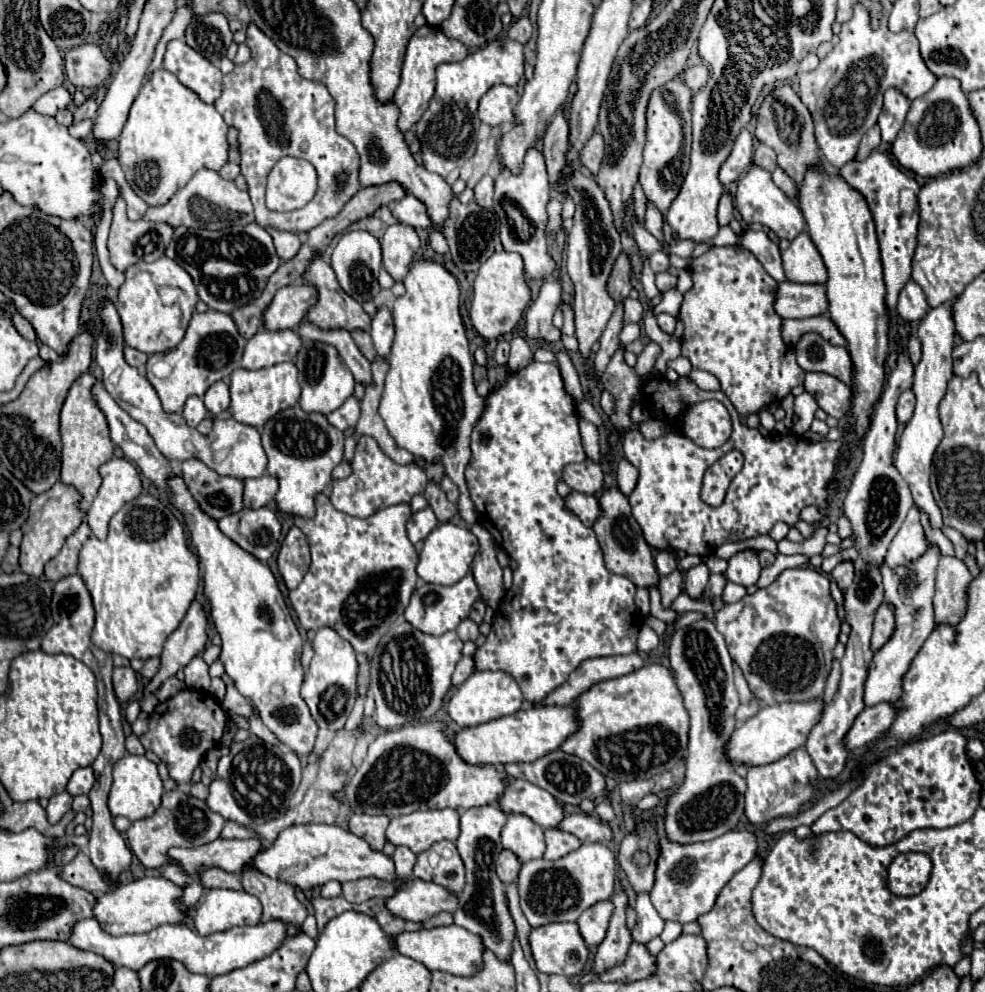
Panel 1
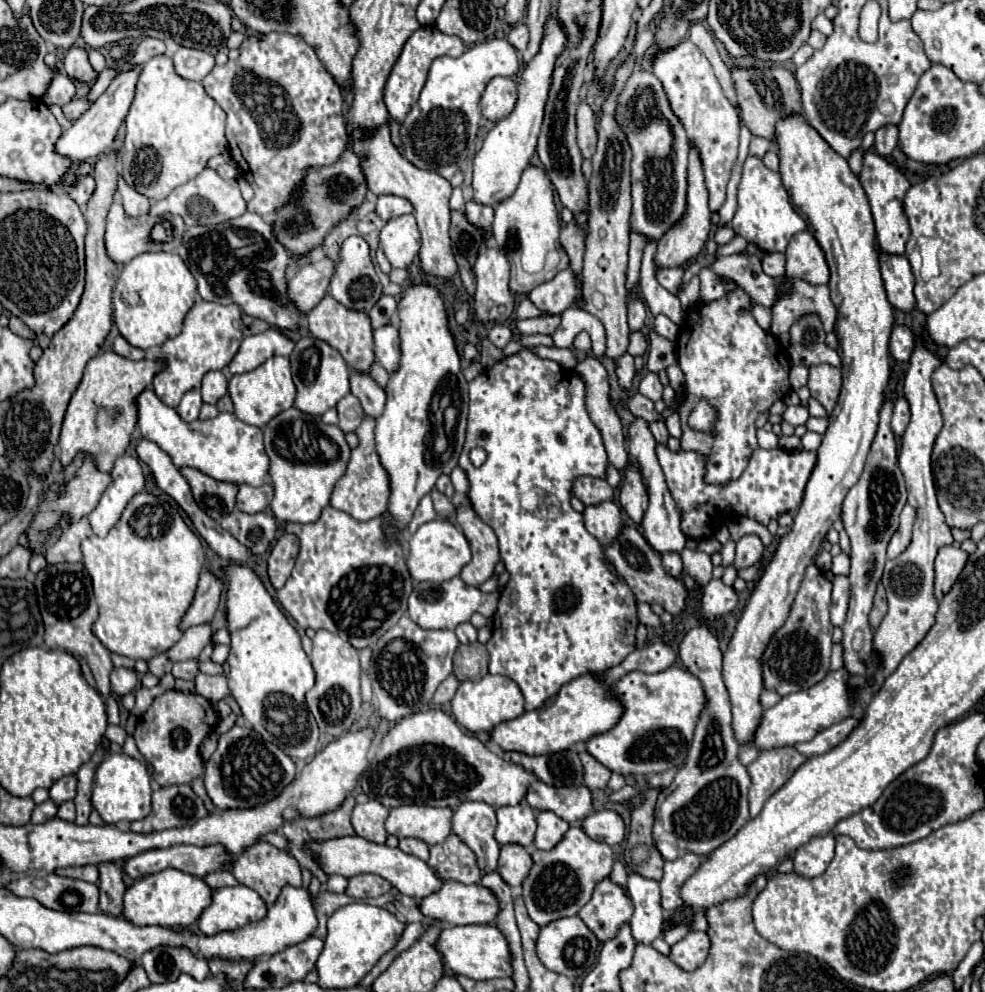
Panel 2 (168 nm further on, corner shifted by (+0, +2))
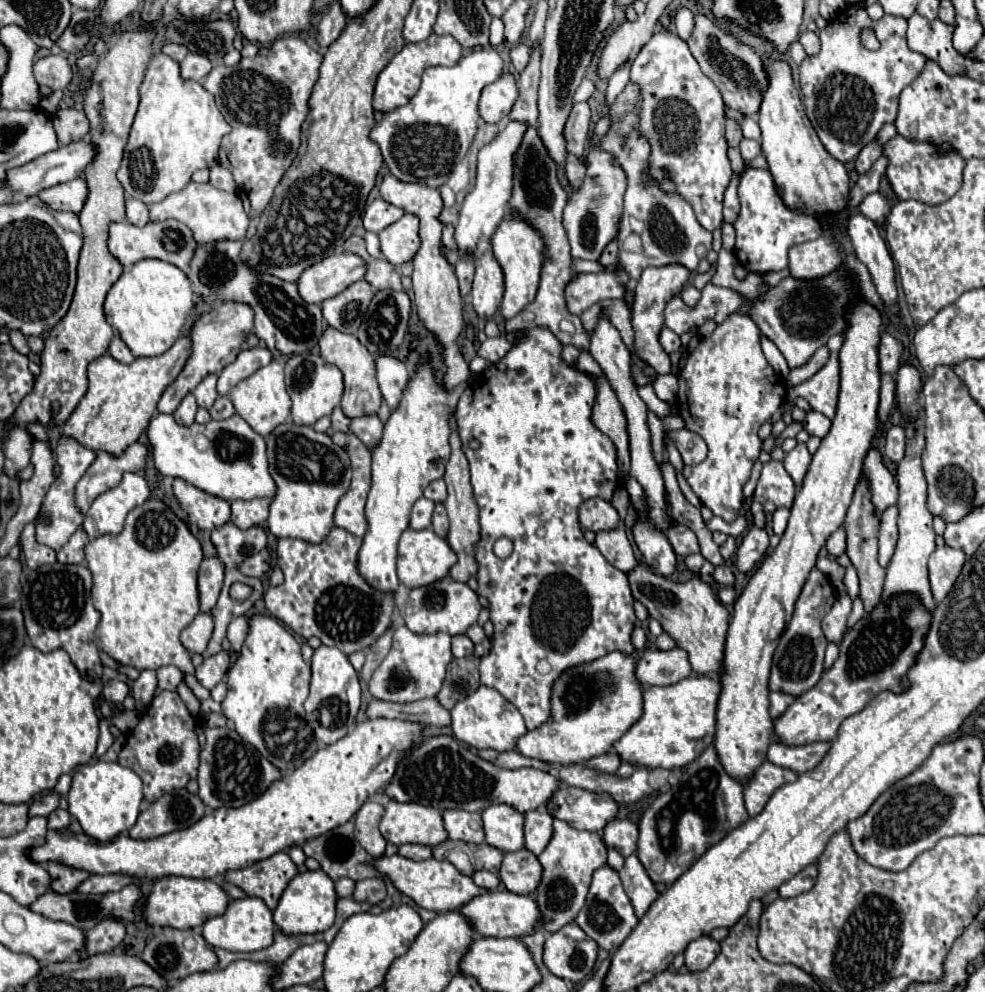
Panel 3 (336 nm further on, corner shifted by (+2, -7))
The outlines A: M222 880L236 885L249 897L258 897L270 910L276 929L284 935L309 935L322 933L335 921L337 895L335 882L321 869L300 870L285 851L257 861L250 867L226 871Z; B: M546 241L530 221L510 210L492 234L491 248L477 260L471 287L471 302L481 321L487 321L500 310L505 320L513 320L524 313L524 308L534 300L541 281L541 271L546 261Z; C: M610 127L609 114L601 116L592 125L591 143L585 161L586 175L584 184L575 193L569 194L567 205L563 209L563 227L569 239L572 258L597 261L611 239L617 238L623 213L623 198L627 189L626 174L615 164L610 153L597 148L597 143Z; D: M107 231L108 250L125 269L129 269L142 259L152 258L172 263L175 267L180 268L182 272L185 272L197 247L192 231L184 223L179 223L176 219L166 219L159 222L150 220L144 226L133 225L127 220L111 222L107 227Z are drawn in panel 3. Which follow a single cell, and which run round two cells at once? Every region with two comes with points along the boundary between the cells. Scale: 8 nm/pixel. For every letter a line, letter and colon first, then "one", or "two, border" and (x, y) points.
A: two, border (300, 870), (283, 889), (273, 910)
B: two, border (490, 248), (504, 275), (504, 295), (498, 307), (499, 309)
C: one
D: one

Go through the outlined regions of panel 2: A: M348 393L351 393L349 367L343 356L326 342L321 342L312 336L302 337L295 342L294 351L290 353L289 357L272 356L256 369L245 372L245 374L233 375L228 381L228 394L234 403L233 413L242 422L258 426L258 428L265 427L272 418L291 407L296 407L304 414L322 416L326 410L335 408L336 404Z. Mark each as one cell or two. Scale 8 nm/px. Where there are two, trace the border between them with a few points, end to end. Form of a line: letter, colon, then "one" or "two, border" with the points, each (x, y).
A: two, border (289, 357), (291, 377), (296, 391), (293, 406)

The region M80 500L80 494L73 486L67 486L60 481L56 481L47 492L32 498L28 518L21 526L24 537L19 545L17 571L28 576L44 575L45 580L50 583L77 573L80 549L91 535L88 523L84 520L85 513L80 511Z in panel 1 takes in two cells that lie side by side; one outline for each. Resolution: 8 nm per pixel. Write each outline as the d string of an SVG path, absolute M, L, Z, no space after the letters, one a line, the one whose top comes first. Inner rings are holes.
M56 481L47 492L42 492L32 498L28 518L21 526L24 537L19 545L17 571L28 576L43 575L44 565L60 553L67 536L71 536L85 519L85 513L80 511L80 500L80 494L73 486L67 486L60 481Z
M84 520L71 536L67 536L60 553L44 565L43 575L46 577L45 580L56 583L66 576L76 574L80 549L90 535L90 528Z

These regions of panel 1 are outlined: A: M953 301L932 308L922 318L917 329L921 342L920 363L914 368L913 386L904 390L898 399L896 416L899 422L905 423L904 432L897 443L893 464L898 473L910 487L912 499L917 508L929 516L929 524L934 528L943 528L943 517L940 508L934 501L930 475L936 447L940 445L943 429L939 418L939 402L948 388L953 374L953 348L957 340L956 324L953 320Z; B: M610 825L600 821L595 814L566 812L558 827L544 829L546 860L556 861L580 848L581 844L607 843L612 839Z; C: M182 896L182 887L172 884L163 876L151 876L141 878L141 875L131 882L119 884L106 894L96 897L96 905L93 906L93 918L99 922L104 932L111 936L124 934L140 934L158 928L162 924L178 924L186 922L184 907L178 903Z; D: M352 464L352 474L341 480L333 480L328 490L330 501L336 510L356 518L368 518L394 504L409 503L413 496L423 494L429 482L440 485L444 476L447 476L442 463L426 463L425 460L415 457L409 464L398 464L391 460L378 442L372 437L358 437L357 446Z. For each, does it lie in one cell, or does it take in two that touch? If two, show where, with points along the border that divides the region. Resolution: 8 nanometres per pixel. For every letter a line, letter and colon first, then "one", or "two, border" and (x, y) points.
A: two, border (911, 389), (915, 398), (914, 408), (911, 418), (905, 423)
B: two, border (556, 829), (572, 833), (582, 843)
C: one
D: one

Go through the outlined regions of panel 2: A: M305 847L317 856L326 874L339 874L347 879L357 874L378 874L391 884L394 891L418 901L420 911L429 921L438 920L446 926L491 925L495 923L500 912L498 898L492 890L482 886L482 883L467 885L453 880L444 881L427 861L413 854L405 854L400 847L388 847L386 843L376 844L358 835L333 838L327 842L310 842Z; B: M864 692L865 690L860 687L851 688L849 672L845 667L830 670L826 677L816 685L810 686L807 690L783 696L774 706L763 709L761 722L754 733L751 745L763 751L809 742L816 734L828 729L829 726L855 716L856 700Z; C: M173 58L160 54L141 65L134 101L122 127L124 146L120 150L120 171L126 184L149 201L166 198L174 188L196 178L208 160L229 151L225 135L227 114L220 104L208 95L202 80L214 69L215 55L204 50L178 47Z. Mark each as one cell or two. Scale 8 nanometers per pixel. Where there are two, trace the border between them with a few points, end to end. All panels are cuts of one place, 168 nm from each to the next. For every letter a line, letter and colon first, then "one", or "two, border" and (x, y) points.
A: two, border (444, 881), (439, 890), (429, 893), (418, 901)
B: one
C: two, border (173, 58), (173, 66), (182, 77), (201, 81)

